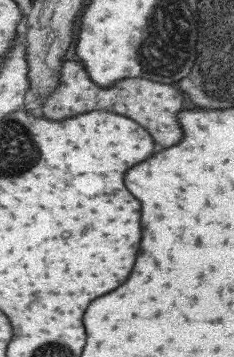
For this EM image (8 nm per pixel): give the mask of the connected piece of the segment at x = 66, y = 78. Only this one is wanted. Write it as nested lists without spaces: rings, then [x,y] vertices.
[[[67,60],[61,65],[57,89],[45,99],[43,105],[45,105],[42,109],[45,111],[43,115],[51,121],[61,121],[67,117],[75,117],[95,110],[107,110],[131,117],[151,133],[155,143],[159,143],[165,149],[177,145],[183,139],[183,129],[177,121],[177,113],[187,107],[185,107],[185,97],[179,89],[171,85],[159,85],[155,81],[145,81],[143,78],[129,78],[117,81],[115,85],[103,90],[91,81],[85,65],[79,61]]]

